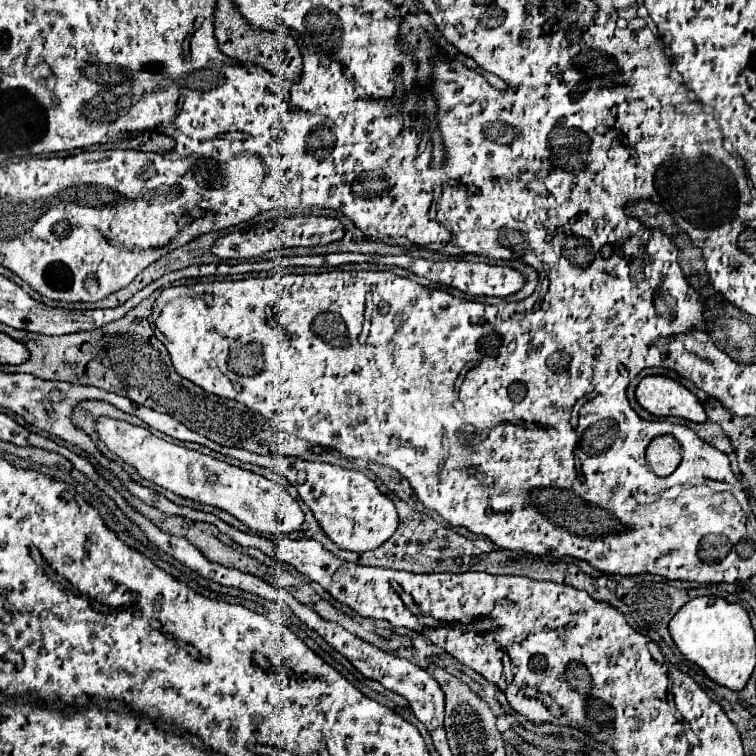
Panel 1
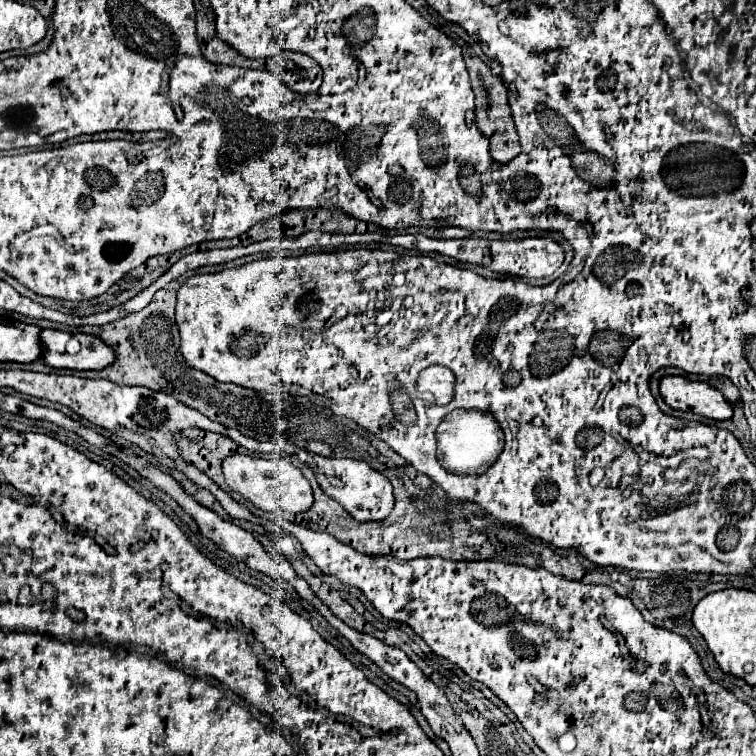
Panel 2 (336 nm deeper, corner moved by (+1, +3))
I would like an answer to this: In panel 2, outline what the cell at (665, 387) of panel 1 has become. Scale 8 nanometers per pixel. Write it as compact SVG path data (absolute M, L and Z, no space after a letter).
M680 375L664 377L660 381L660 393L672 409L692 411L714 421L726 421L734 415L734 407L724 395L702 381L690 381Z

